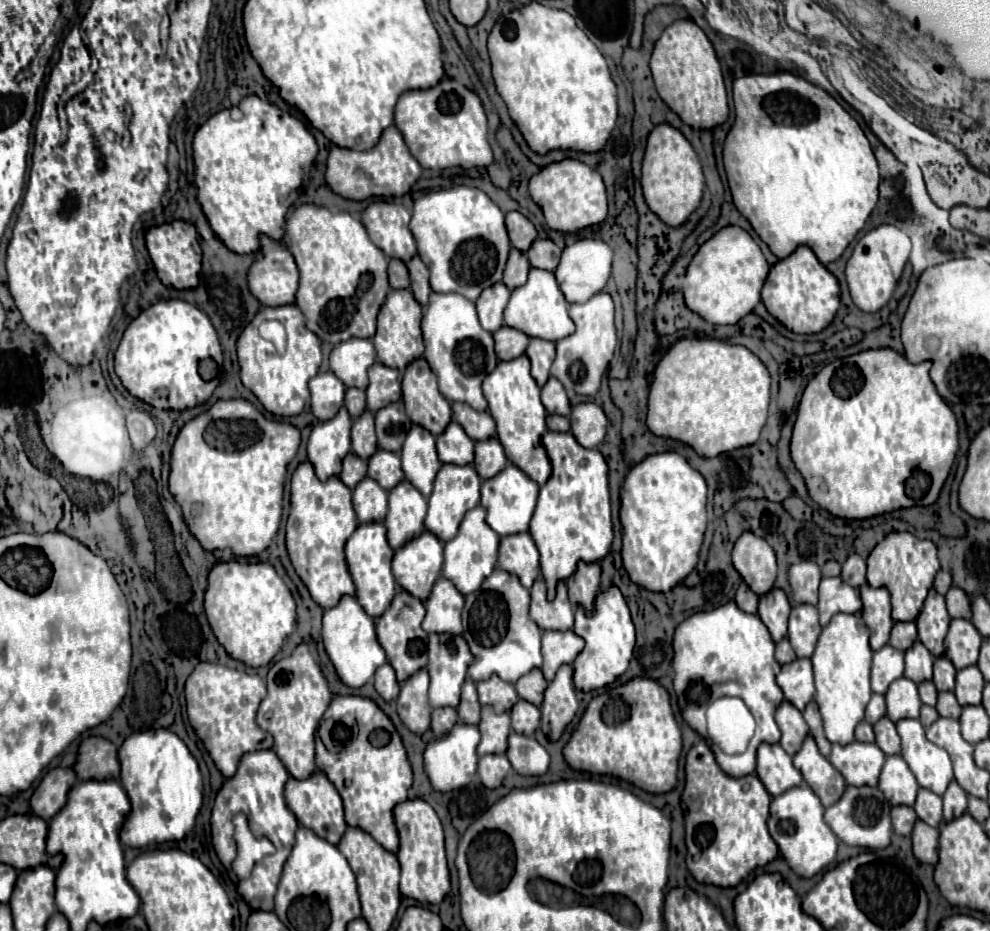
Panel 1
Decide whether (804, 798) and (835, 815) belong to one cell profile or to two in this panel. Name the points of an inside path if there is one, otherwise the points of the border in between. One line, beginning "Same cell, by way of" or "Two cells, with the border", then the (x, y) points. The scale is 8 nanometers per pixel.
Two cells, with the border (825, 809), (825, 821), (828, 823), (828, 826), (831, 826), (832, 832), (837, 836), (837, 839), (839, 839), (840, 843)

